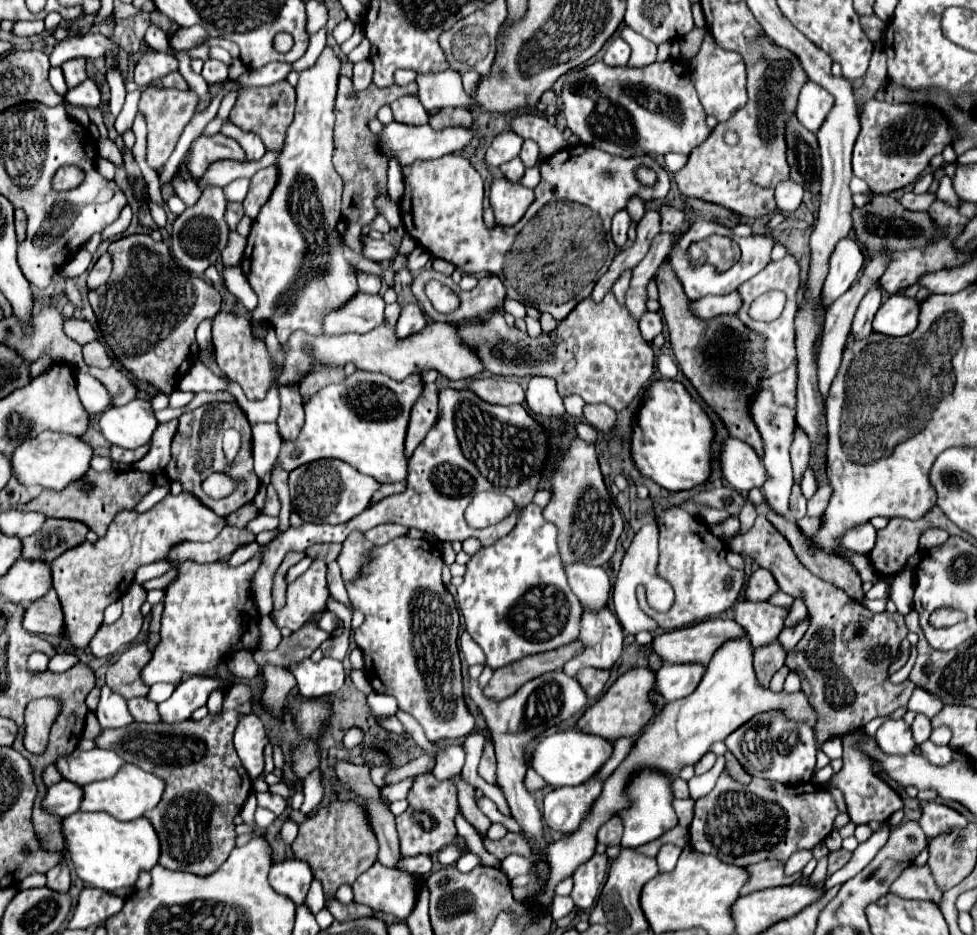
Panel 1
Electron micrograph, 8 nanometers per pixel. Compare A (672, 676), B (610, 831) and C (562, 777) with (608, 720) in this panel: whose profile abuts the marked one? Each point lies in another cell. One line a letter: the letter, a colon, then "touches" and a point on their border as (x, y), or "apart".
A: touches (655, 680)
B: apart
C: touches (594, 735)

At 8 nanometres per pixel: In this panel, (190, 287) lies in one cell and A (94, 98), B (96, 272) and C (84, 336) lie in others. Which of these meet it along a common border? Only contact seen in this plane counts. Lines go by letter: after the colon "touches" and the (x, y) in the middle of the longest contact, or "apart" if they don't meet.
A: apart
B: touches (110, 274)
C: touches (97, 331)

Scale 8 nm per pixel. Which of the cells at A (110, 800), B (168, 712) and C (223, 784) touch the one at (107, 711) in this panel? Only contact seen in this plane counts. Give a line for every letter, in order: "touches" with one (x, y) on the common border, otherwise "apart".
A: apart
B: apart
C: touches (118, 727)

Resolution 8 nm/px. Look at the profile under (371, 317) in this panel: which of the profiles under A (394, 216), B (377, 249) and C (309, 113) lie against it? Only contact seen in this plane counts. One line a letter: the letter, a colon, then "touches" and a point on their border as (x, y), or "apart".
A: apart
B: apart
C: touches (333, 309)

